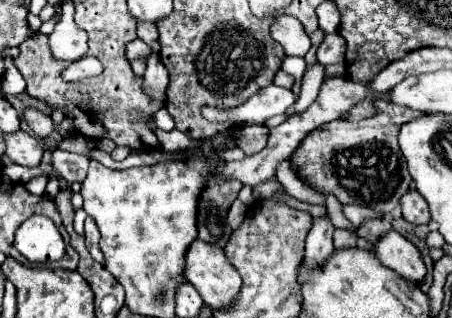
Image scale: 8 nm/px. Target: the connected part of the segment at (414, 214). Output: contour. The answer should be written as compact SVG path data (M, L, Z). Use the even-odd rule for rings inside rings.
M410 189L410 191L400 199L400 205L402 205L402 215L404 215L404 219L410 221L412 225L428 225L428 223L430 223L428 203L424 201L424 197L422 197L416 189Z

